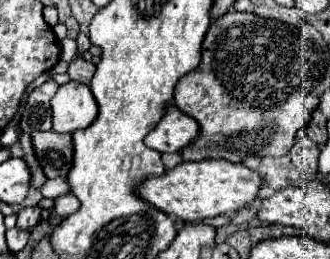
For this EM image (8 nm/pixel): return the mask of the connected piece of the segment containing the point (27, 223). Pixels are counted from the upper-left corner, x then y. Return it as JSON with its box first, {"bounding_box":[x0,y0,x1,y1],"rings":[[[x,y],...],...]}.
{"bounding_box":[16,207,42,229],"rings":[[[28,207],[28,209],[22,209],[18,213],[18,221],[16,221],[16,229],[34,229],[40,221],[40,215],[42,215],[42,209],[40,207]]]}

